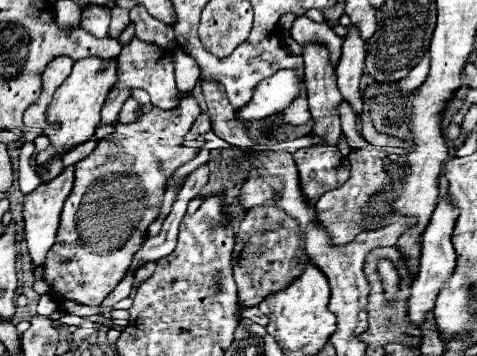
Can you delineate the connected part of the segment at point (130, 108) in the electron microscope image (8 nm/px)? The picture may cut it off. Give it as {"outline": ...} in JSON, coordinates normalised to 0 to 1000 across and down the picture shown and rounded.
{"outline":[[[270,272],[270,278],[262,284],[262,295],[258,295],[245,340],[249,340],[249,346],[275,346],[275,340],[283,340],[287,329],[296,329],[296,323],[287,317],[287,301],[291,301],[291,289],[287,289],[279,272]]]}

